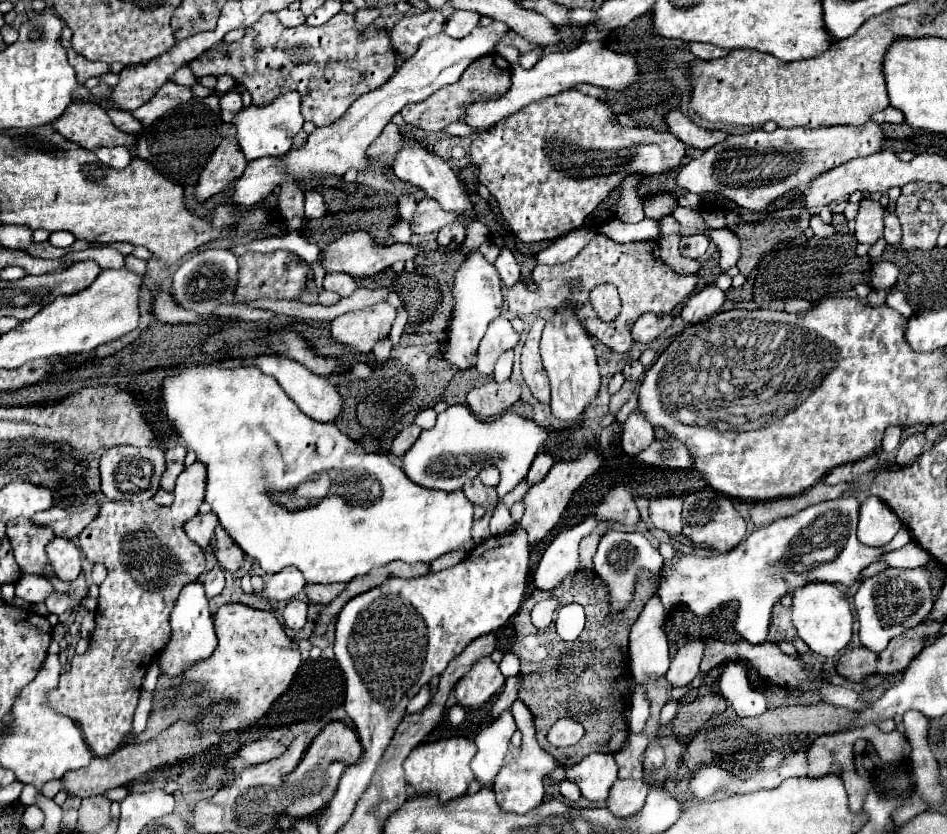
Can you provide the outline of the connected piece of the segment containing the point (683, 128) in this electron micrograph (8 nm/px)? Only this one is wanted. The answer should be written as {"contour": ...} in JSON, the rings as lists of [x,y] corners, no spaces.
{"contour":[[[679,110],[669,112],[665,120],[669,124],[669,132],[675,132],[675,136],[679,136],[679,140],[683,140],[687,146],[695,146],[701,150],[709,150],[729,136],[723,130],[705,130],[697,126],[693,120],[689,120],[689,116]]]}

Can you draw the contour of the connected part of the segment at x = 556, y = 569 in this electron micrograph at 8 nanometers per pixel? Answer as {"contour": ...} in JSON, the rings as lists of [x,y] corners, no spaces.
{"contour":[[[591,516],[579,526],[573,526],[565,532],[561,532],[545,550],[539,568],[533,576],[535,588],[551,590],[555,588],[567,574],[573,574],[579,568],[579,542],[591,534],[599,522]]]}

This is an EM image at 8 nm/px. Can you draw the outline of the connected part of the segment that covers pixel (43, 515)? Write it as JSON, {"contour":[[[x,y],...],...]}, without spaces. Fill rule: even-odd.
{"contour":[[[53,506],[49,510],[37,512],[31,518],[31,524],[49,526],[49,528],[53,528],[55,536],[61,536],[61,538],[77,538],[83,532],[83,528],[97,516],[97,510],[99,508],[95,506],[95,508],[83,510],[83,512],[69,512],[69,510]]]}

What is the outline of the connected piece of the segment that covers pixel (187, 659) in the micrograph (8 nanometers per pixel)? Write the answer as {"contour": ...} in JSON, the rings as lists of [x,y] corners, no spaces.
{"contour":[[[201,582],[187,584],[187,588],[183,588],[183,592],[179,594],[179,600],[171,612],[169,624],[171,624],[169,642],[157,656],[159,670],[161,670],[161,674],[165,674],[169,678],[183,678],[187,668],[191,668],[193,664],[197,664],[201,660],[207,660],[217,646],[217,636],[213,630],[213,616],[209,612],[207,596],[203,592]]]}

